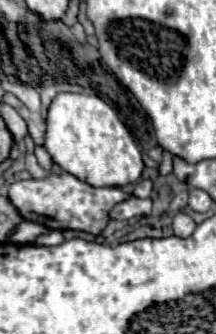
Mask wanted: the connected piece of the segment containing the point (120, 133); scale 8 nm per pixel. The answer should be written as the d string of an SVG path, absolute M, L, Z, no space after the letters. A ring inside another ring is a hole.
M59 93L49 105L43 147L51 155L53 163L57 163L63 171L75 175L79 181L85 181L93 187L123 187L123 185L135 183L135 181L139 181L141 171L145 167L143 159L141 159L141 153L139 153L139 147L135 145L131 133L119 121L117 113L97 95Z

